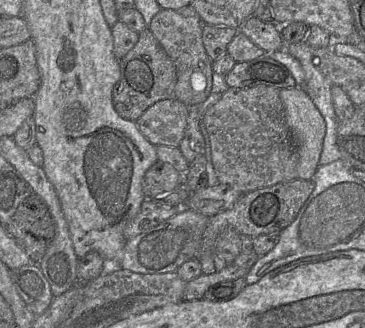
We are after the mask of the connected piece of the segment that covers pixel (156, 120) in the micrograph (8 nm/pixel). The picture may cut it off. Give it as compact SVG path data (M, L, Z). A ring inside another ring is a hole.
M178 99L156 102L139 117L136 125L154 146L179 148L187 126L188 107Z

